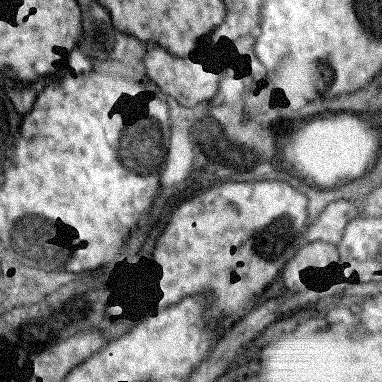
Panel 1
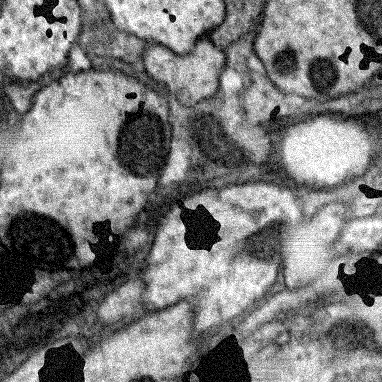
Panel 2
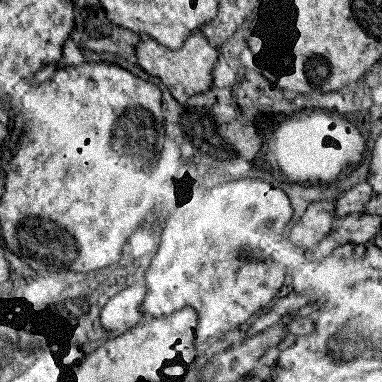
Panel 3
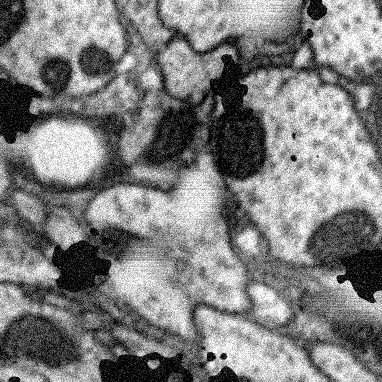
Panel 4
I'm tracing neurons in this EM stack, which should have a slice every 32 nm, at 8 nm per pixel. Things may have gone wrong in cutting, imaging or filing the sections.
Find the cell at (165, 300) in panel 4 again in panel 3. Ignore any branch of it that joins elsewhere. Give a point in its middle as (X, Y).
(226, 254)

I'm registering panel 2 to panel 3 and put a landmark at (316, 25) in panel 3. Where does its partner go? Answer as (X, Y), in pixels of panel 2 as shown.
(323, 29)

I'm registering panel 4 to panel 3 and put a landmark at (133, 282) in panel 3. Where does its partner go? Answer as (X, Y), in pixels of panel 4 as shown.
(255, 278)

